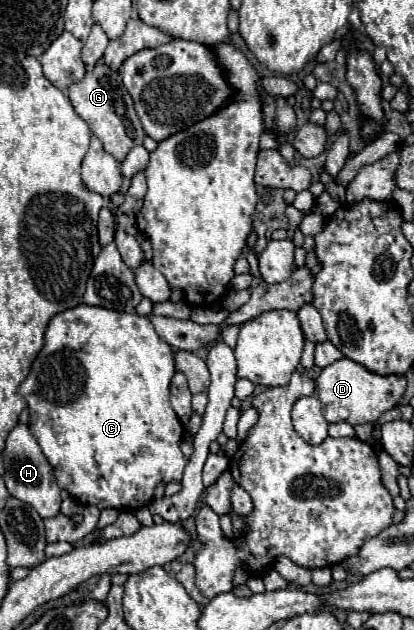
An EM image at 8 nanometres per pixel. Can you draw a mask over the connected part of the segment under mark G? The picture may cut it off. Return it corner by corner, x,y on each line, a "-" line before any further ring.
100,61
92,71
86,71
82,81
68,87
68,97
76,113
90,125
92,133
102,141
104,151
114,155
118,161
124,161
132,147
142,145
146,133
138,121
134,101
128,95
118,71
112,71
108,65

